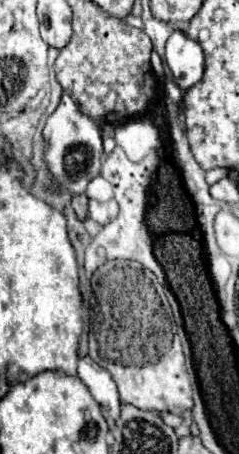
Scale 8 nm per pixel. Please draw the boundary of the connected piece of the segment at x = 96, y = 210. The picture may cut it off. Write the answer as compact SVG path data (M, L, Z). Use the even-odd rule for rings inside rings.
M90 200L90 206L88 206L88 216L92 220L96 220L98 224L106 224L110 222L114 216L118 214L118 204L114 200L110 202L98 202L98 200Z

